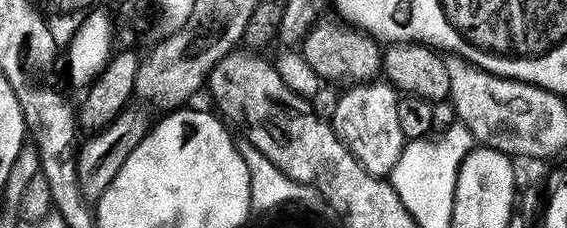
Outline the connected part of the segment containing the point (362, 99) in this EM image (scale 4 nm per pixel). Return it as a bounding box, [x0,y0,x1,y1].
[333,84,405,179]

